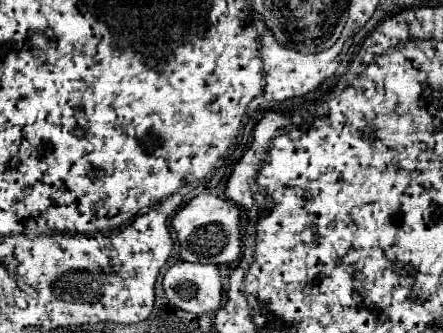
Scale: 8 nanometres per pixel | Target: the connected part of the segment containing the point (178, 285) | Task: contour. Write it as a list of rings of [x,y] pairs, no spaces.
[[[176,262],[164,274],[162,288],[170,304],[184,312],[216,312],[222,306],[220,268],[216,264]]]

